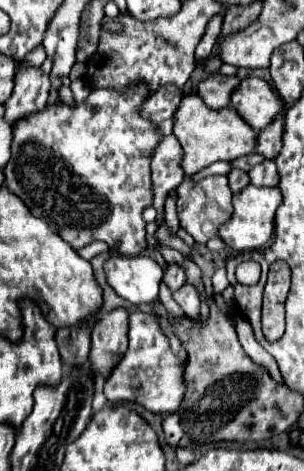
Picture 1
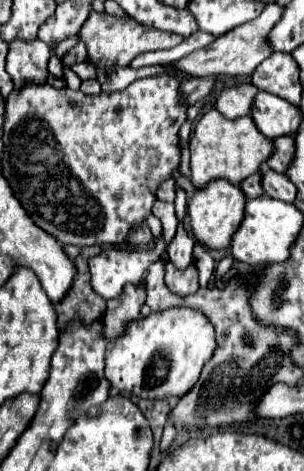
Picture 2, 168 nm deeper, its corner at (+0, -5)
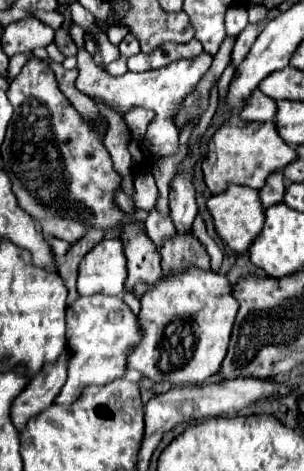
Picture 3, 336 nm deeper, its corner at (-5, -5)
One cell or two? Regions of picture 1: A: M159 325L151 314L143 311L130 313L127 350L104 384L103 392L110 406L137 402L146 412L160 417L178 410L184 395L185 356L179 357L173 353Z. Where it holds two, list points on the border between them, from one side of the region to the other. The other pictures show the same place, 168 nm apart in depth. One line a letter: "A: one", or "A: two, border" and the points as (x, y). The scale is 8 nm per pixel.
A: one

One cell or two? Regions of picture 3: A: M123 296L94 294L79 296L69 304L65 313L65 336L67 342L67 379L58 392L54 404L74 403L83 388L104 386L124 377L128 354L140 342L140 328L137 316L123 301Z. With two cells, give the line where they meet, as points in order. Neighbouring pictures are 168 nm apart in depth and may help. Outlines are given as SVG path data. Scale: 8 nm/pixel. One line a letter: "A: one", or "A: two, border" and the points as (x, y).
A: one

